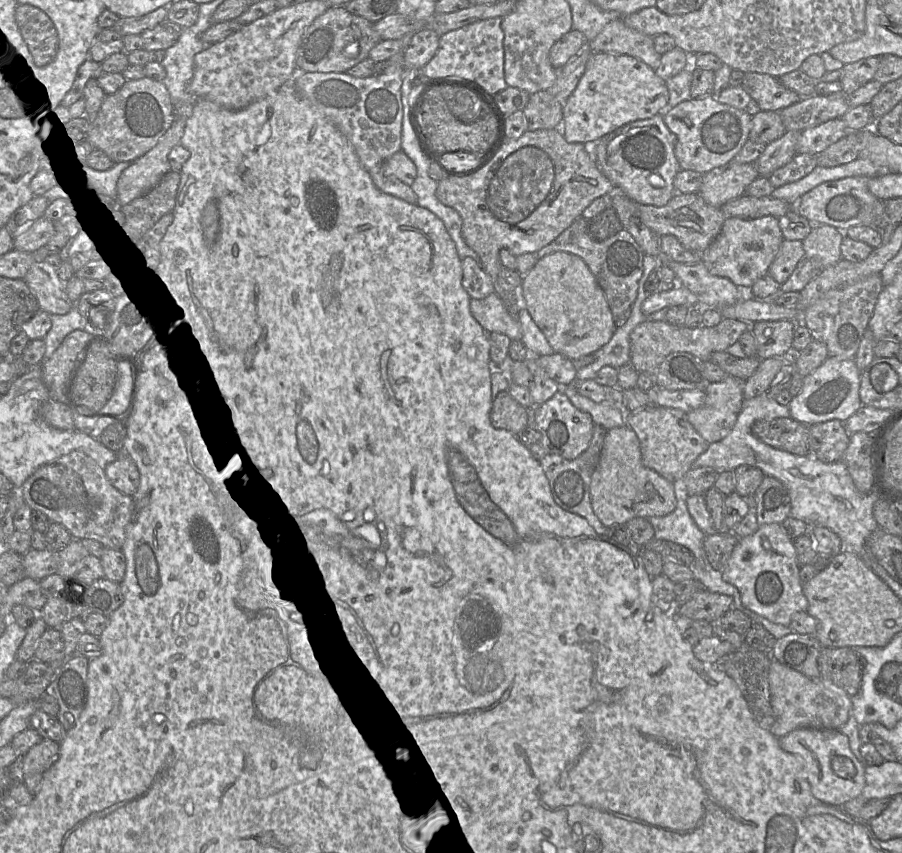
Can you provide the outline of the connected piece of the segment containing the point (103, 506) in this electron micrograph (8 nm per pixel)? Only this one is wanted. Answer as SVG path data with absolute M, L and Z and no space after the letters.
M72 451L39 467L18 492L31 510L42 512L50 522L63 525L73 539L97 540L110 549L123 547L126 527L132 518L133 498L117 490L104 469L86 453Z

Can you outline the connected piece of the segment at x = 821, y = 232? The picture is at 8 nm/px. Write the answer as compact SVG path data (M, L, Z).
M815 225L803 240L805 257L817 259L821 268L837 263L841 258L841 242L845 233L829 225Z

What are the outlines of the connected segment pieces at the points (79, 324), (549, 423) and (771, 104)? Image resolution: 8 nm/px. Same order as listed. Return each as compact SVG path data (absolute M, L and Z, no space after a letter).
M76 307L66 314L51 315L51 327L44 338L44 359L52 356L69 333L75 330L84 330L84 328L85 320Z
M561 391L535 406L535 429L541 433L540 444L548 454L556 454L567 460L579 457L589 446L594 432L594 422L589 413L576 408Z
M745 73L740 87L753 99L761 111L780 112L798 102L801 97L785 88L779 79L759 73Z

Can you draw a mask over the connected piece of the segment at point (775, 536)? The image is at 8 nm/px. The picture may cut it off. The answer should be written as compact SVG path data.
M782 523L760 525L753 534L739 538L722 571L722 578L738 589L746 608L773 623L788 626L795 612L807 610L793 539Z

